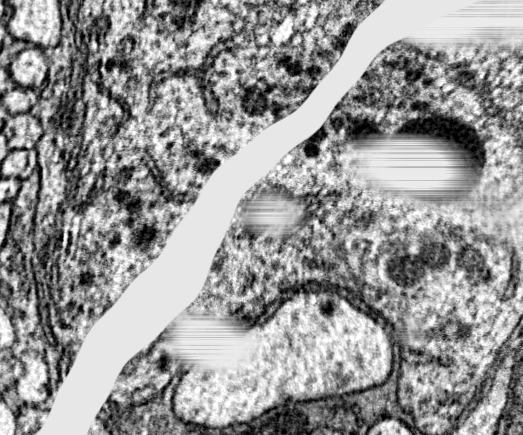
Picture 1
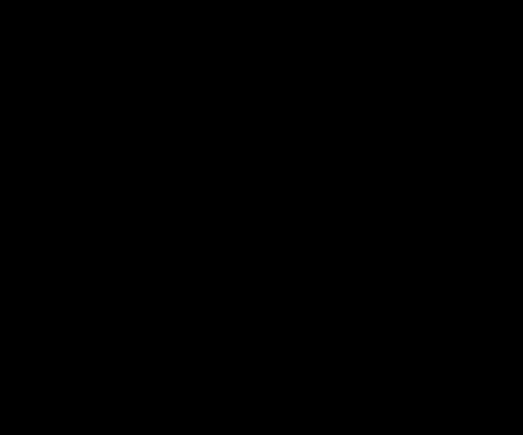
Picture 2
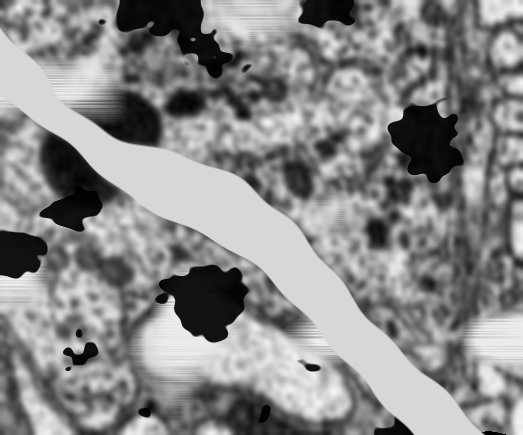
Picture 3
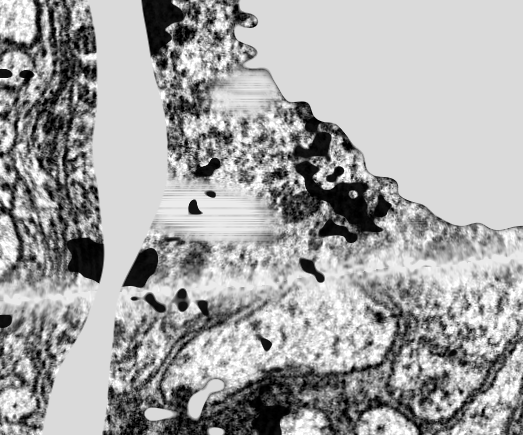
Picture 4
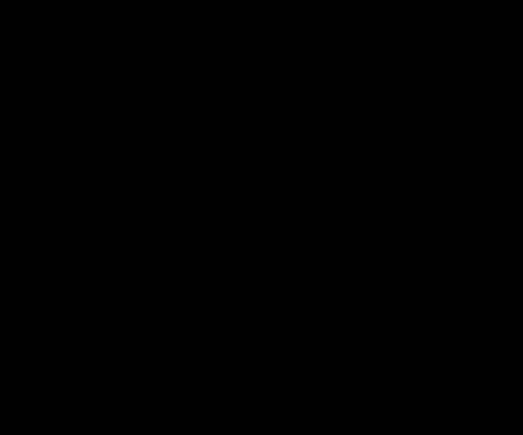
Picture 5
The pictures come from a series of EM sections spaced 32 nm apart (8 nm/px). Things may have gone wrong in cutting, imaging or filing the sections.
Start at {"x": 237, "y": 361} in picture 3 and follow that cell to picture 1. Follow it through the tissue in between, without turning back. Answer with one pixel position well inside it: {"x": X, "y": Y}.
{"x": 326, "y": 345}

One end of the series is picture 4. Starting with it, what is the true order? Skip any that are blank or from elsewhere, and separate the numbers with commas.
4, 3, 1

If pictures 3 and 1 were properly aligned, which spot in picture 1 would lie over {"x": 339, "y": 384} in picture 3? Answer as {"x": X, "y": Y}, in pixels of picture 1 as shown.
{"x": 188, "y": 385}

